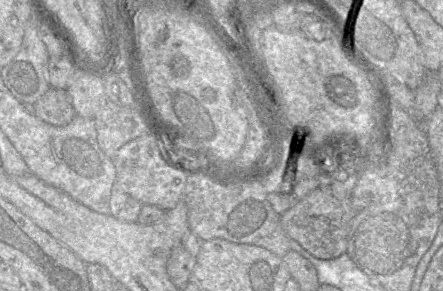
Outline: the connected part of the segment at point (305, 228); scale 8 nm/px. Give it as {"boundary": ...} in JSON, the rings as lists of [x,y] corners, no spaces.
{"boundary":[[[315,189],[290,209],[280,215],[280,225],[289,239],[297,241],[304,249],[319,259],[334,259],[347,251],[347,237],[355,216],[351,198],[338,200],[330,193]]]}

